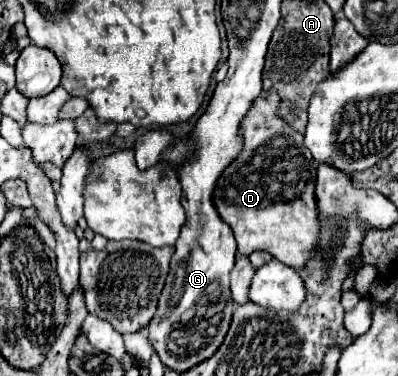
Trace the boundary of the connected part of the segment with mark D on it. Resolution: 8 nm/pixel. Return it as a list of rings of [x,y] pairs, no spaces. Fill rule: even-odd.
[[[262,90],[260,96],[252,102],[244,122],[240,124],[240,134],[244,138],[242,152],[232,160],[232,164],[220,174],[212,202],[218,210],[218,216],[232,228],[232,234],[238,242],[238,254],[252,254],[252,250],[270,252],[274,258],[284,262],[294,270],[304,270],[304,264],[310,260],[312,250],[316,246],[316,224],[318,224],[318,208],[314,198],[316,186],[316,160],[304,146],[304,136],[292,128],[286,130],[288,124],[284,118],[278,116],[280,94],[272,90]]]

